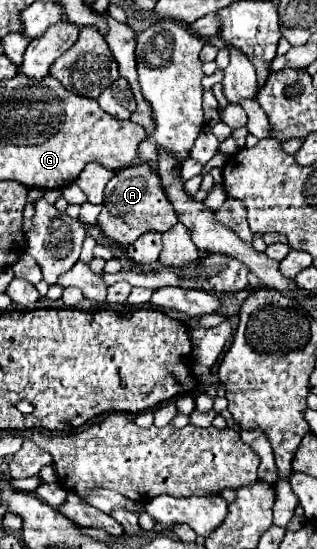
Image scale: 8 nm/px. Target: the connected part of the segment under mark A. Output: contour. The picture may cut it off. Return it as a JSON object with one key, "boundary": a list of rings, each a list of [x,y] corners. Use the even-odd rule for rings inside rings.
{"boundary":[[[150,163],[120,169],[108,181],[106,191],[104,191],[102,211],[98,215],[98,225],[100,225],[100,231],[104,233],[104,237],[108,237],[108,241],[120,245],[120,249],[130,247],[138,237],[142,237],[148,231],[164,233],[176,223],[178,223],[176,211],[172,209],[172,203],[168,201],[166,193],[162,191],[160,177],[152,169]]]}

